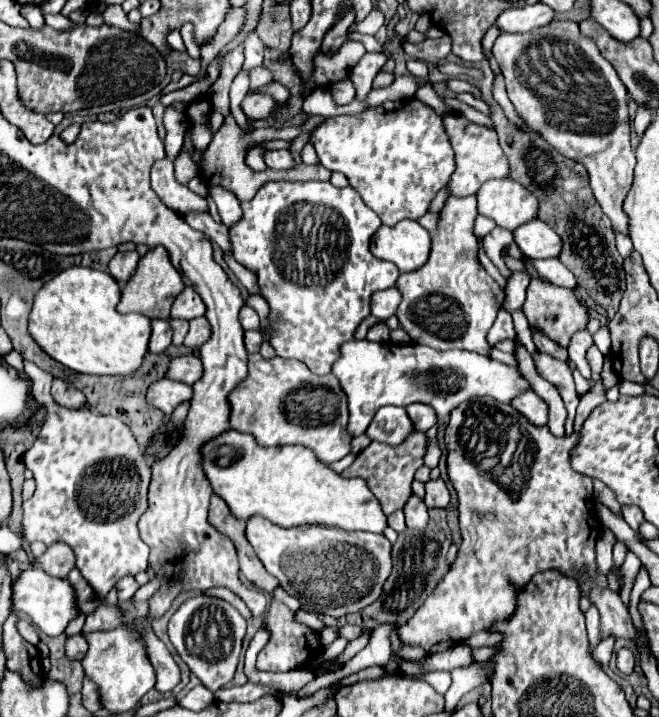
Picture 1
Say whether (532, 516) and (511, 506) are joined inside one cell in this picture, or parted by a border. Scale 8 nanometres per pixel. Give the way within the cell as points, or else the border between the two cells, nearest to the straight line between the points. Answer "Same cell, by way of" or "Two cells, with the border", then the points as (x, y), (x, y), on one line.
Same cell, by way of (518, 520)

